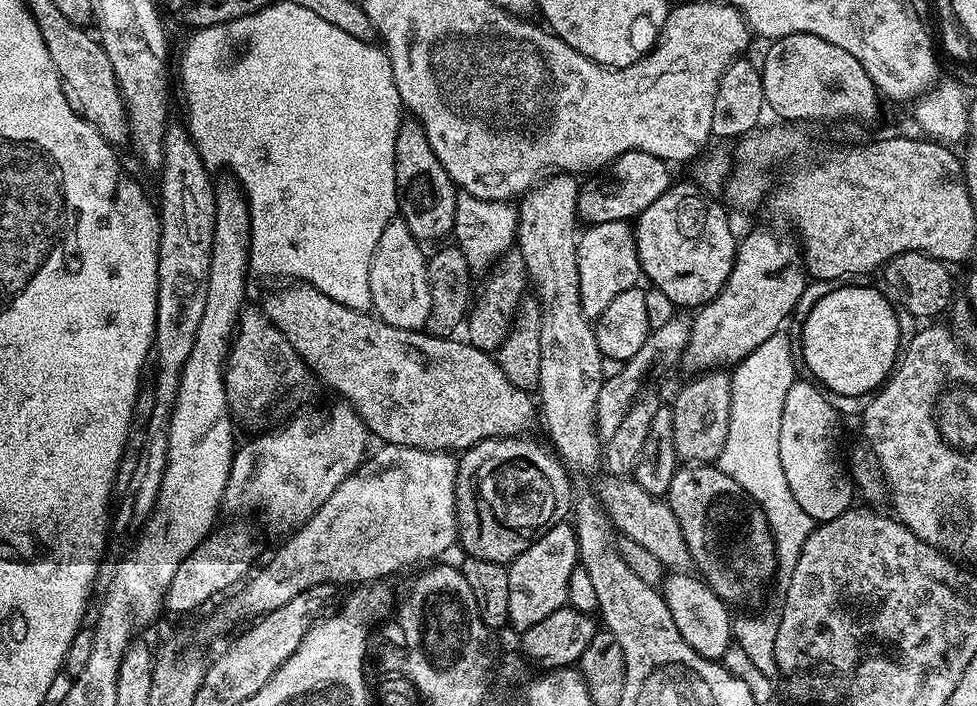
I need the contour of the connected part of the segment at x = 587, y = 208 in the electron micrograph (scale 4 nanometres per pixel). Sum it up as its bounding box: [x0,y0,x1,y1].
[576,152,674,226]

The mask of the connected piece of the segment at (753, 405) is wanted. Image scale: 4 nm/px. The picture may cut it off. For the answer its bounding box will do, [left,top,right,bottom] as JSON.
[718,330,814,582]

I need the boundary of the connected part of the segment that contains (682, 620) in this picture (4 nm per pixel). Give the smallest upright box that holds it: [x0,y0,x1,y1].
[662,572,734,662]

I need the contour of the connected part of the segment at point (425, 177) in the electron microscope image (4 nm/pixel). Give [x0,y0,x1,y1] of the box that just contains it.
[395,121,458,244]

